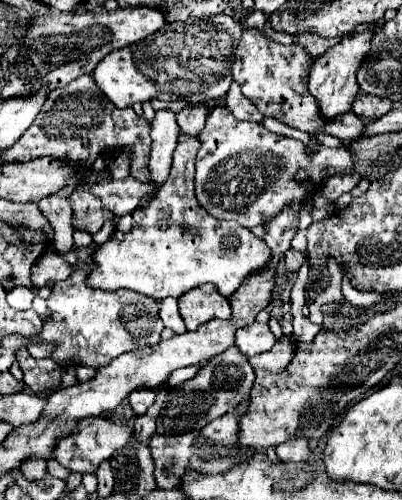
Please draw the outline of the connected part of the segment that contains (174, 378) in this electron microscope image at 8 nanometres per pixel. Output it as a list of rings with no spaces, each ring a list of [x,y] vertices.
[[[185,367],[185,369],[175,369],[169,377],[167,377],[167,381],[163,383],[165,387],[169,387],[169,389],[173,389],[173,387],[177,387],[177,385],[181,385],[183,381],[187,381],[187,379],[191,379],[195,373],[197,373],[197,369],[199,367]]]

